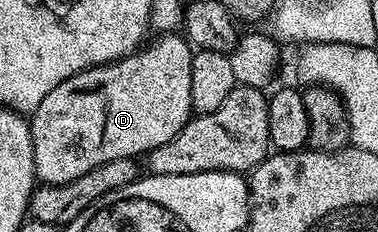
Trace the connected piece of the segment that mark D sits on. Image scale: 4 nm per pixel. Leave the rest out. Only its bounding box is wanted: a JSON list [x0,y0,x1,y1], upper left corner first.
[30,35,194,185]

